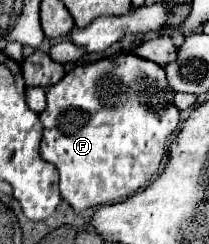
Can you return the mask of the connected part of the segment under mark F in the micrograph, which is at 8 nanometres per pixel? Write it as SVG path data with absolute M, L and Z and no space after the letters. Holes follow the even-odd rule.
M115 52L113 56L109 56L109 58L101 58L101 60L97 60L97 62L73 66L73 68L65 74L65 78L63 78L63 80L59 80L57 84L53 84L53 86L47 90L47 108L39 114L39 120L41 120L41 124L43 124L43 138L41 138L41 148L39 148L41 158L43 158L43 160L47 160L47 162L51 162L51 164L55 164L55 166L57 166L57 170L61 172L61 184L59 184L59 186L61 186L61 196L63 196L63 200L67 200L67 202L73 206L73 210L75 210L75 212L85 212L85 210L91 210L93 206L97 206L97 204L93 204L93 202L117 202L117 200L119 200L119 196L131 196L131 194L135 194L135 192L143 190L145 186L149 186L151 178L153 178L153 176L161 170L161 166L163 166L163 158L165 158L165 154L167 154L167 144L169 144L169 138L177 132L177 126L179 126L179 110L173 106L173 90L167 86L167 80L165 80L165 70L163 70L159 64L153 64L153 62L149 62L149 60L145 60L145 58L139 58L139 56L131 54L131 52ZM99 88L115 88L115 90L113 90L113 94L99 94Z

